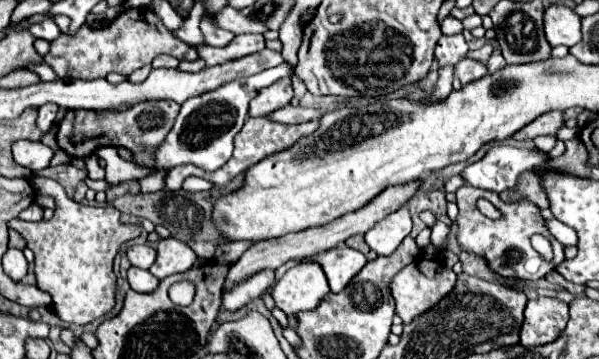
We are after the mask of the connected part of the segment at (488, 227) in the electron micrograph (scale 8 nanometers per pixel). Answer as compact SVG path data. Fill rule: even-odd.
M465 184L463 188L459 188L459 190L457 190L457 206L459 206L457 224L459 224L459 242L461 242L461 246L463 246L465 250L469 250L469 252L473 252L473 254L477 254L477 256L481 256L481 258L485 258L485 260L487 260L487 264L489 264L489 268L491 268L491 270L493 270L495 274L501 274L501 276L505 276L505 278L519 278L519 280L539 280L539 278L545 278L545 276L547 276L547 274L549 274L549 272L551 272L551 270L553 270L553 268L555 268L555 266L557 266L559 262L563 262L563 260L565 260L565 256L563 256L563 244L559 244L559 242L557 242L555 238L549 238L549 236L547 236L547 232L545 232L547 228L543 226L543 218L539 216L539 208L537 208L537 206L533 206L531 202L527 202L527 200L519 200L519 202L511 202L511 204L507 204L507 202L501 202L501 200L499 200L499 196L497 196L495 192L489 192L489 190L481 190L481 188L473 188L473 186ZM479 198L487 198L487 200L489 200L491 204L495 204L495 208L499 208L499 210L501 210L503 218L499 218L499 220L489 220L487 216L483 216L483 214L479 212L479 208L477 208L477 200L479 200ZM533 234L543 234L545 238L549 238L549 240L551 240L551 246L553 246L553 254L555 254L551 262L547 262L547 260L545 260L545 258L543 258L541 254L537 254L537 252L533 250L533 246L531 246L531 242L529 242Z

